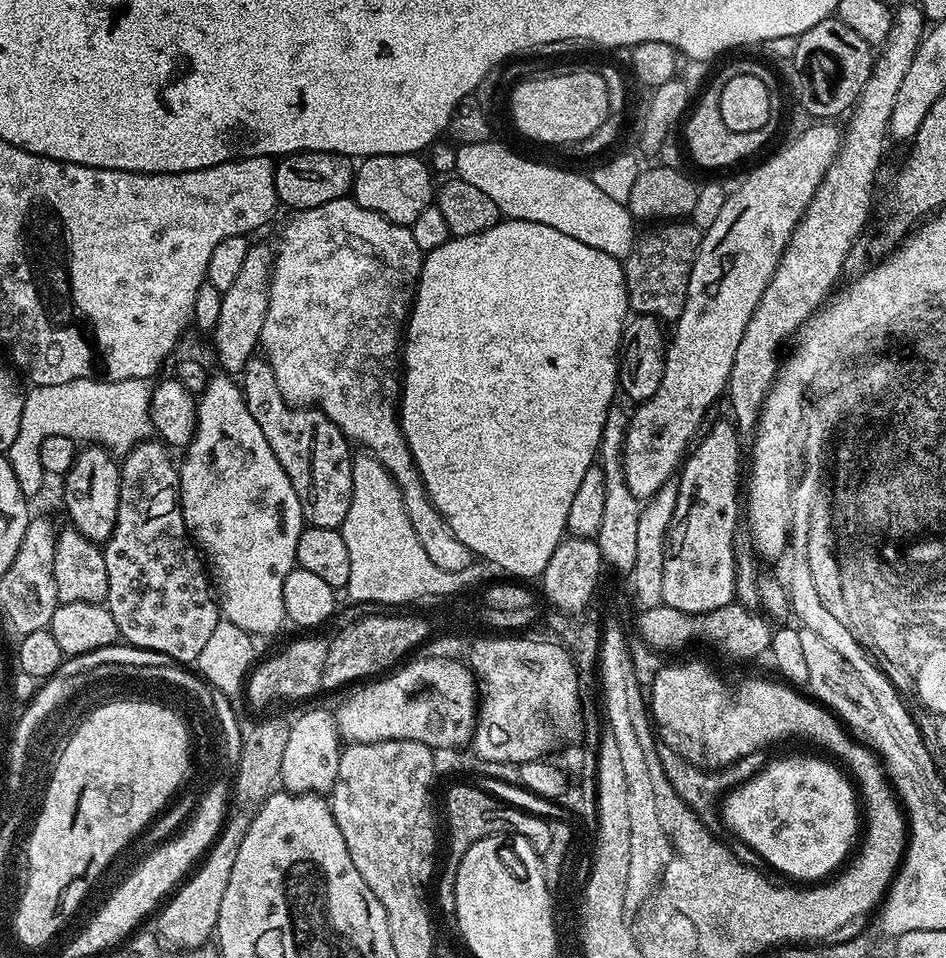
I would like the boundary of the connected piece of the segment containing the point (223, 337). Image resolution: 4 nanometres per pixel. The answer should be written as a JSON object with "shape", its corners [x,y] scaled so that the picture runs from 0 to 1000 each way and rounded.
{"shape":[[[267,254],[260,265],[256,283],[252,285],[252,291],[243,297],[243,303],[235,307],[235,324],[232,325],[230,336],[222,348],[222,354],[228,362],[228,376],[237,383],[234,385],[238,389],[257,389],[259,382],[268,375],[275,363],[275,350],[281,336],[285,311],[289,270],[290,259],[286,254]]]}

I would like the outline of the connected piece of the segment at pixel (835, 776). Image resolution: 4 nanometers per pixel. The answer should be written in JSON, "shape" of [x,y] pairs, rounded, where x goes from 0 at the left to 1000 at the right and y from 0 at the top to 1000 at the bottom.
{"shape":[[[863,789],[817,792],[800,810],[773,824],[763,835],[763,860],[789,884],[796,885],[818,909],[834,914],[837,921],[867,921],[878,915],[897,897],[907,877],[911,856],[907,851],[906,824],[878,792],[870,792]]]}

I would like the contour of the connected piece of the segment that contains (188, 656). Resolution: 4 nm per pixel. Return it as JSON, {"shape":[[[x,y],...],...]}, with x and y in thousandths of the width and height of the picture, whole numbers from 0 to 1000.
{"shape":[[[158,457],[135,471],[127,484],[125,541],[121,557],[108,572],[114,604],[112,634],[125,653],[127,664],[134,671],[159,680],[170,680],[187,694],[199,695],[214,683],[222,662],[226,662],[226,653],[230,653],[235,646],[235,640],[217,586],[195,548],[190,531],[190,494],[178,475],[179,469],[168,458]]]}

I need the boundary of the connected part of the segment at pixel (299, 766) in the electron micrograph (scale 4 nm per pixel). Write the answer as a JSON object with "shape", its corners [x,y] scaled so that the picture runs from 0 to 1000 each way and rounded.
{"shape":[[[330,739],[307,756],[307,771],[298,790],[295,817],[305,827],[350,828],[357,812],[357,795],[362,784],[359,765],[355,762],[355,748],[342,739]]]}

